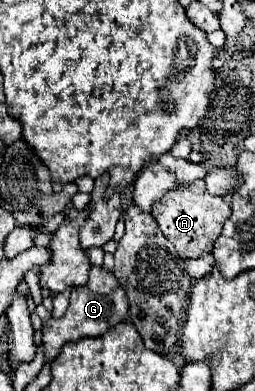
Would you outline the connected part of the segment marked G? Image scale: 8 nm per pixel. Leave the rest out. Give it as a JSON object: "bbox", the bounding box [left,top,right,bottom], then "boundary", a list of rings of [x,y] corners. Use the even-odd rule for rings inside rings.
{"bbox":[42,266,130,360],"boundary":[[[92,266],[88,284],[86,286],[76,286],[72,290],[70,306],[68,306],[66,314],[58,320],[52,318],[48,324],[44,324],[42,342],[44,342],[46,358],[54,360],[60,354],[60,350],[66,342],[76,342],[80,338],[102,336],[104,332],[108,332],[108,328],[116,326],[120,322],[126,322],[128,320],[128,310],[130,310],[130,302],[126,298],[124,288],[114,278],[114,272],[104,270],[104,266]]]}

